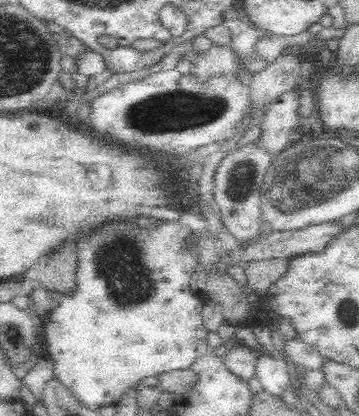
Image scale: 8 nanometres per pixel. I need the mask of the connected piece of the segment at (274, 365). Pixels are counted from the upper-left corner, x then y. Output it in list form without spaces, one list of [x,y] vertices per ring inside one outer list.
[[[265,352],[259,355],[256,377],[265,391],[278,397],[285,392],[291,380],[284,359],[274,358]]]

